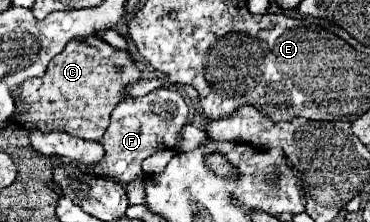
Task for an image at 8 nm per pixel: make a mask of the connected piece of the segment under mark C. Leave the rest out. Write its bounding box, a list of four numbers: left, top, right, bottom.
[20,35,142,141]

